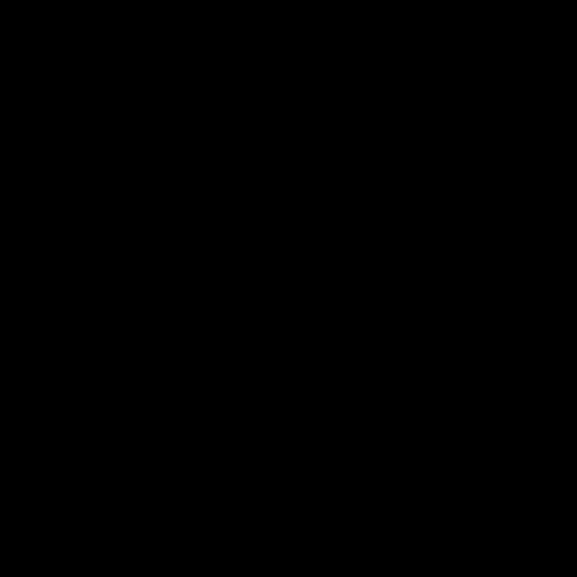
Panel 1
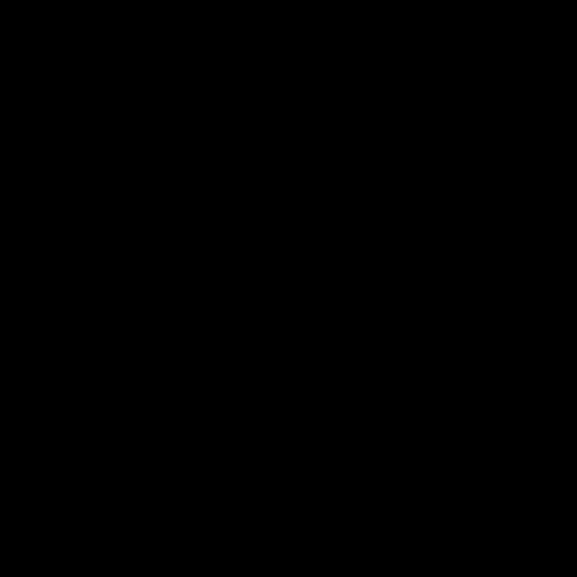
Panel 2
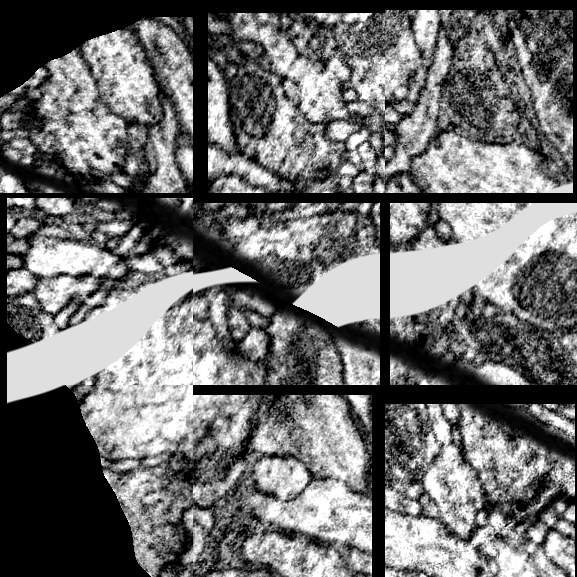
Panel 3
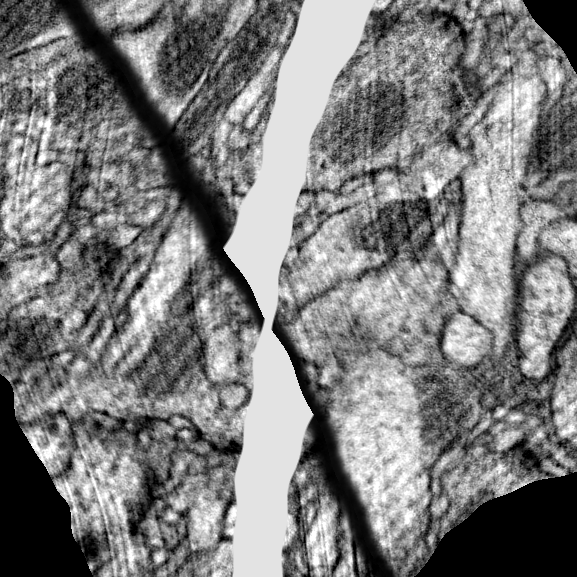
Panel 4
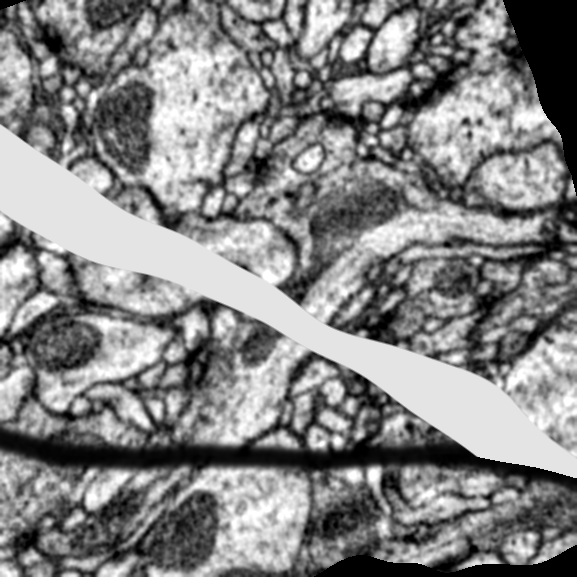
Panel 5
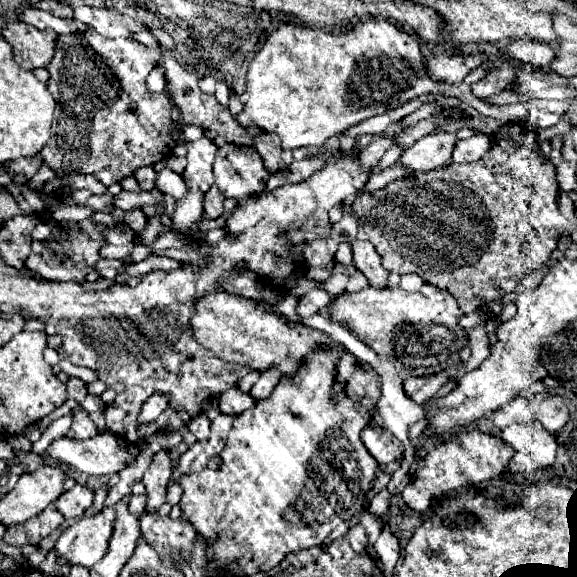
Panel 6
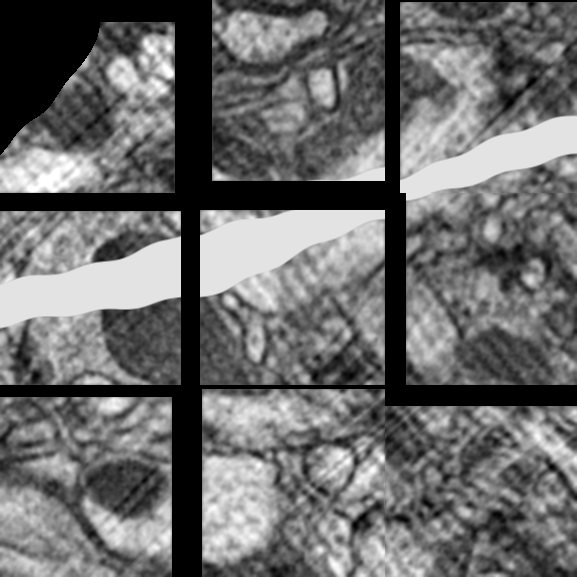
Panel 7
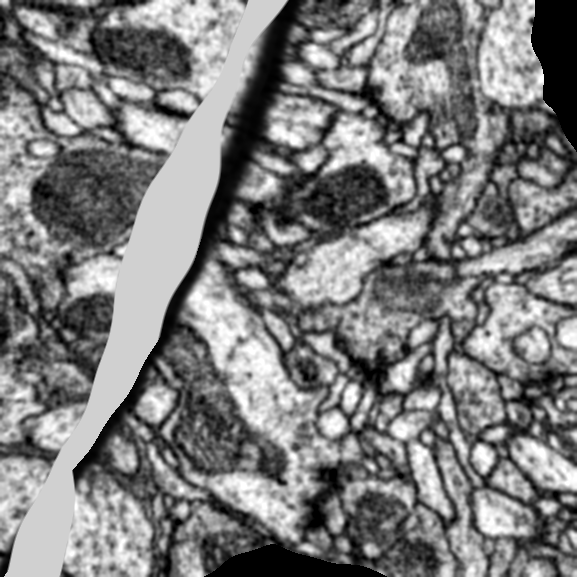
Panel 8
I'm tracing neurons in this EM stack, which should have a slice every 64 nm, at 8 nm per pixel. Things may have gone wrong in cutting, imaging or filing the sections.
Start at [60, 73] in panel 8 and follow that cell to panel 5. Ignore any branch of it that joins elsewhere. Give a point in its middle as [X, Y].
[103, 531]

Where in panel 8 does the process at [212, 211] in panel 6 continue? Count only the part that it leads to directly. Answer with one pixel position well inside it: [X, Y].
[307, 162]

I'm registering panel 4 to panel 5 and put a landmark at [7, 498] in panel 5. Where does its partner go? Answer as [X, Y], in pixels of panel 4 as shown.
[421, 40]

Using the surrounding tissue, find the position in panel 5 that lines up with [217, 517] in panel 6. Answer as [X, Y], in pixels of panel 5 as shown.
[217, 69]

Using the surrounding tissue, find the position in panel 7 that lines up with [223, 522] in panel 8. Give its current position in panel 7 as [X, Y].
[434, 22]

